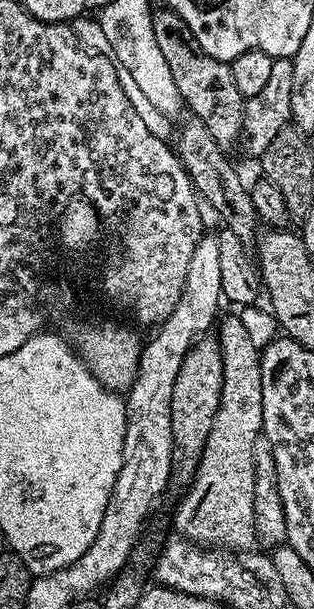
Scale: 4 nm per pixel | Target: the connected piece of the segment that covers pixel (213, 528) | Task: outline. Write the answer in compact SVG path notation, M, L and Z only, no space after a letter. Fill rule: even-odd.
M222 316L219 321L219 329L221 325L221 333L219 332L219 340L221 342L221 357L223 358L223 387L221 388L221 398L219 399L219 411L215 415L215 423L211 423L210 435L207 436L206 445L203 447L201 461L198 463L197 473L194 475L187 491L189 494L181 501L181 506L177 509L177 530L180 536L187 541L193 541L195 544L216 549L218 551L232 551L234 553L250 552L258 544L257 528L255 527L255 511L257 504L255 503L255 457L252 455L254 450L254 442L257 436L262 434L261 424L263 423L263 375L261 374L261 349L259 345L253 342L253 337L249 334L249 329L237 317Z

